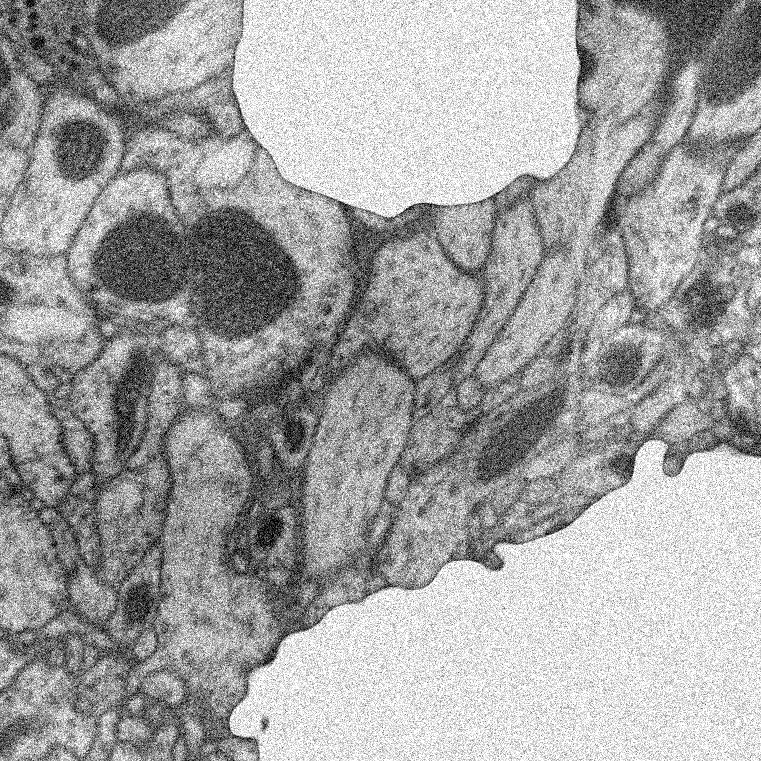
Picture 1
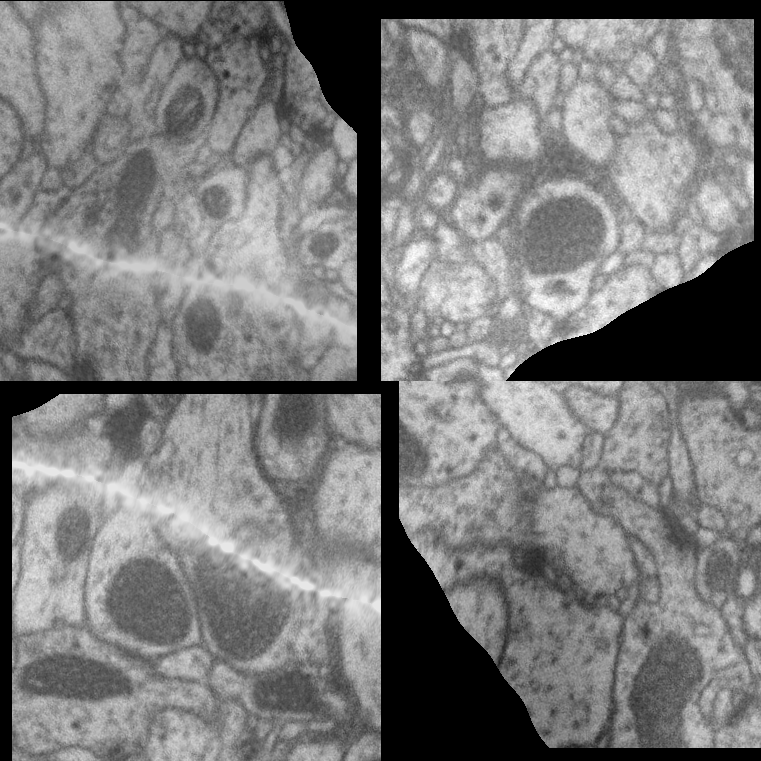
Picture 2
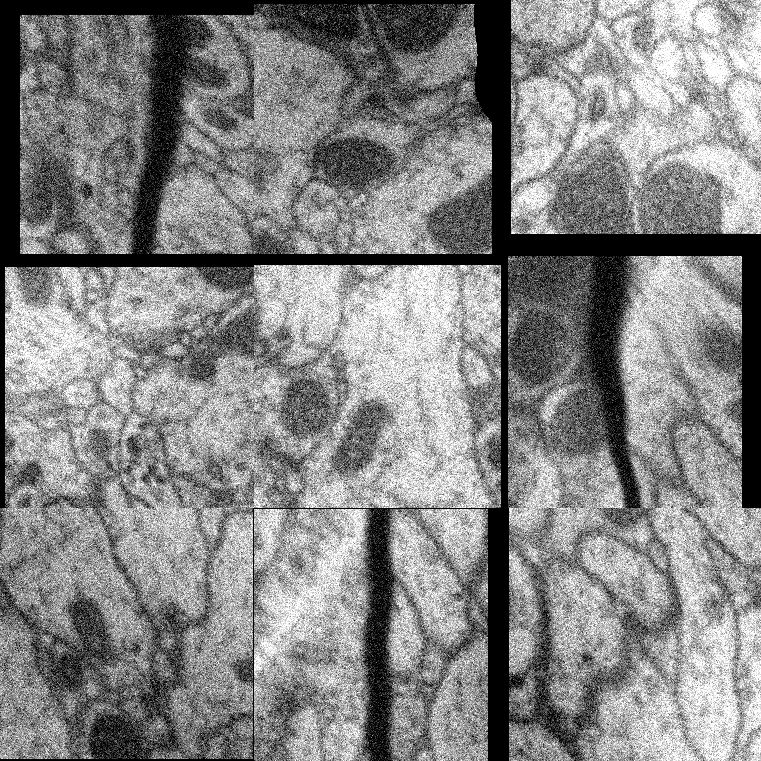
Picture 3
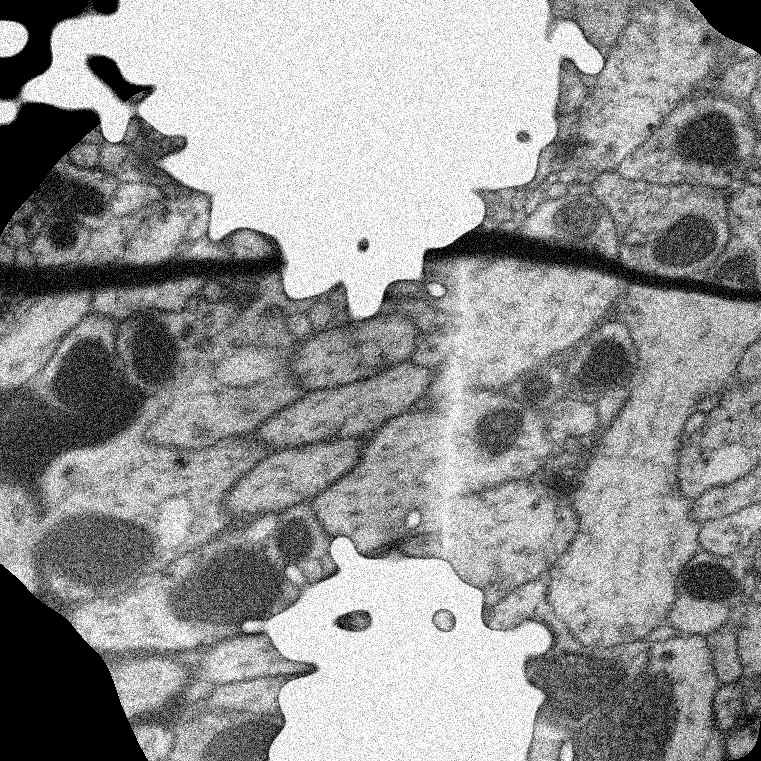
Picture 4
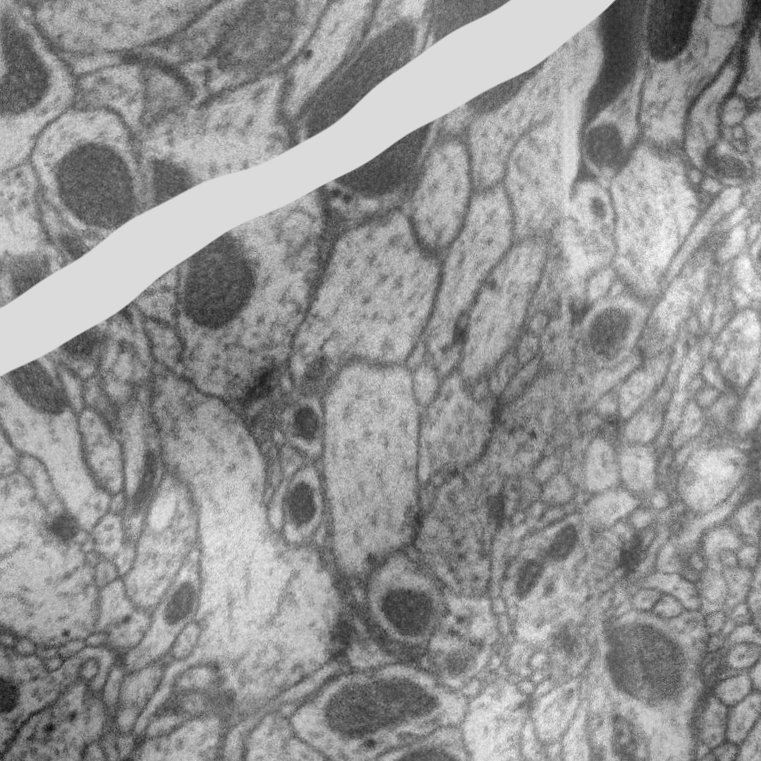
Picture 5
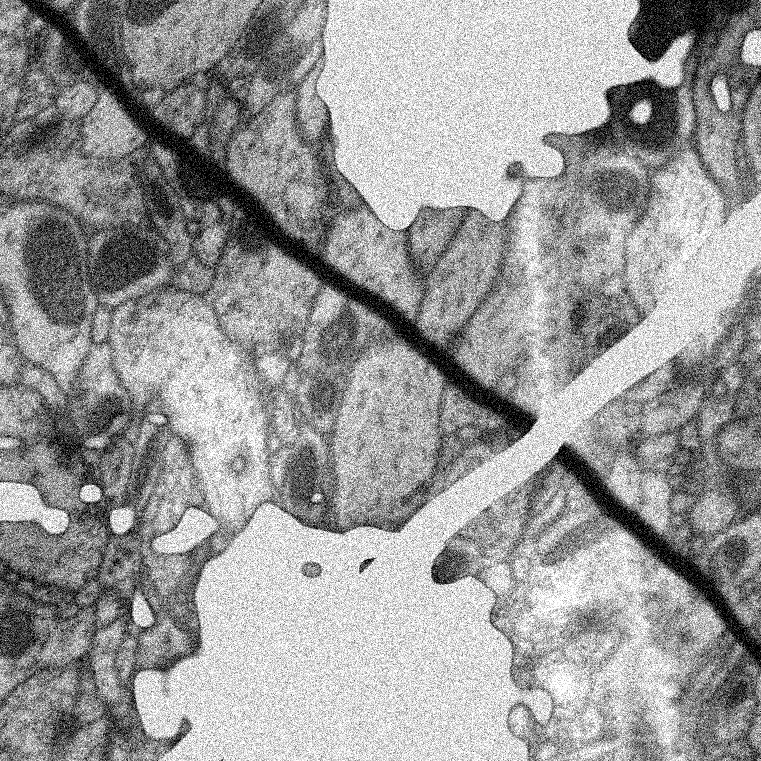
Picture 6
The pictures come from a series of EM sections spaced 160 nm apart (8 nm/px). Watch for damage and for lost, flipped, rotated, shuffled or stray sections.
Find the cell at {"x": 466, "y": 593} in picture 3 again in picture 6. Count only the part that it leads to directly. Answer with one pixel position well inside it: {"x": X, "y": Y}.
{"x": 455, "y": 287}

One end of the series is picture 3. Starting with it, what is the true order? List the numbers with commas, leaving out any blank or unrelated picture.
3, 4, 6, 5, 1, 2

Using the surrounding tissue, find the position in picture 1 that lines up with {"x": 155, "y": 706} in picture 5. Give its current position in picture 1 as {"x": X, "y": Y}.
{"x": 111, "y": 708}

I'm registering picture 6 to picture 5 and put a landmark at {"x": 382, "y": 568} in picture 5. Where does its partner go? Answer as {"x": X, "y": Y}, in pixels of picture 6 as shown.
{"x": 386, "y": 518}

